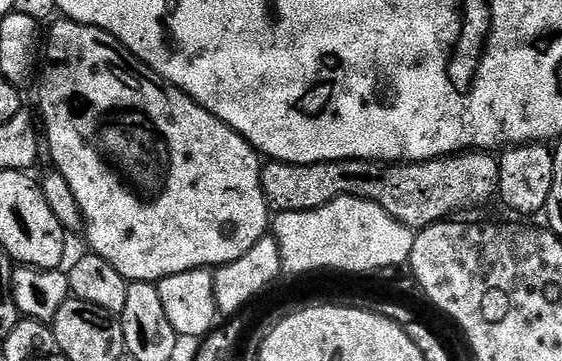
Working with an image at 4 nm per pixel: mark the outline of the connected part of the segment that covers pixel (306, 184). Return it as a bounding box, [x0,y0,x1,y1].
[262,150,500,230]

